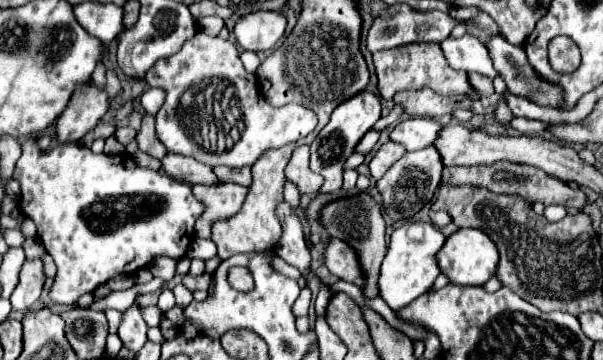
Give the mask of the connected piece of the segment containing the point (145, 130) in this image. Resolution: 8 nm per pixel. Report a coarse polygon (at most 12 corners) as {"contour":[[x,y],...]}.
{"contour":[[146,113],[136,135],[140,151],[162,159],[166,147],[156,137],[156,117]]}

